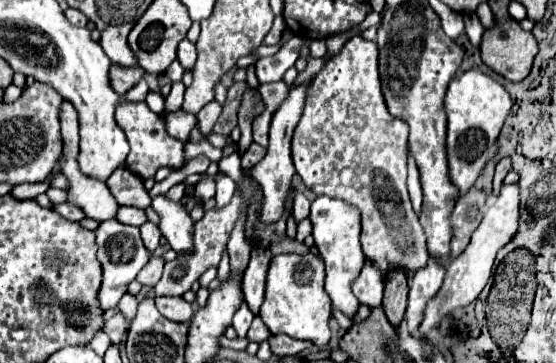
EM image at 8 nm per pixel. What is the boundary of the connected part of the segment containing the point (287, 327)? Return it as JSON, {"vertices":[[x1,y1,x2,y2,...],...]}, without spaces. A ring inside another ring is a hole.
{"vertices":[[312,253,276,255,268,269,266,297,260,307,260,317,272,335,284,333,292,339,312,341,318,347,328,345,332,301,324,291,324,261]]}

